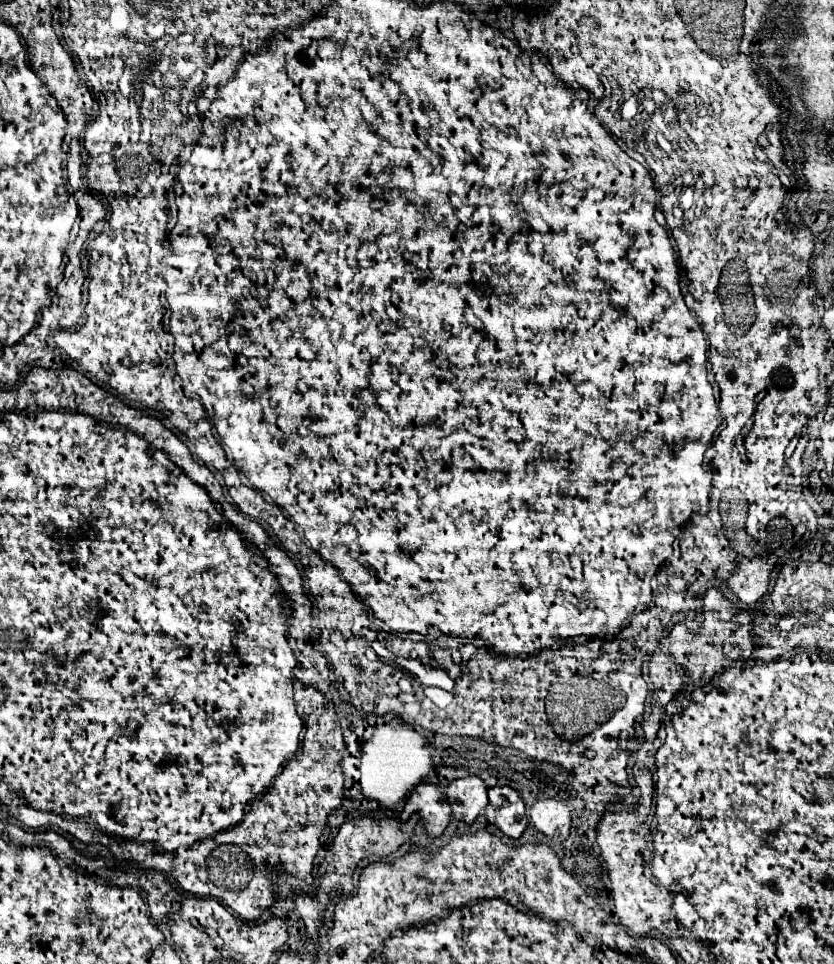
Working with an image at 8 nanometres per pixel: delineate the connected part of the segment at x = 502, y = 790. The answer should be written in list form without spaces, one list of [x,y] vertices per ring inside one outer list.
[[[510,786],[490,788],[488,798],[490,798],[486,806],[488,822],[496,824],[506,836],[518,838],[528,824],[524,798],[518,794],[518,790]]]

